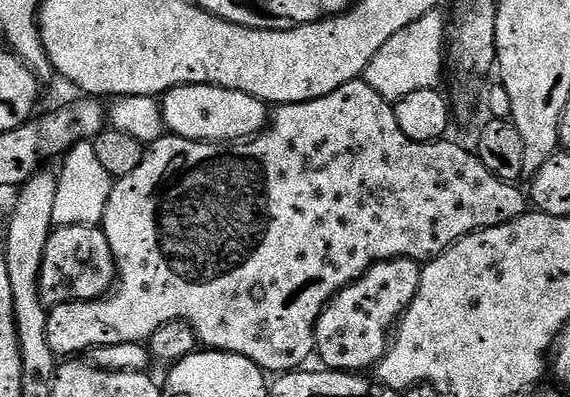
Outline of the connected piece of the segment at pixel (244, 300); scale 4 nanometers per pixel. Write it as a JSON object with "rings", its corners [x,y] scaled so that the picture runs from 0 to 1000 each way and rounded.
{"rings":[[[628,199],[609,209],[602,219],[595,219],[588,229],[581,229],[581,239],[567,239],[560,249],[546,249],[539,259],[511,259],[509,264],[488,264],[477,277],[475,302],[465,327],[453,335],[449,345],[439,345],[428,355],[414,360],[382,360],[379,355],[337,355],[335,350],[321,350],[319,345],[307,345],[302,340],[288,340],[268,363],[263,363],[254,380],[254,398],[251,411],[244,411],[244,421],[237,421],[237,431],[230,431],[230,441],[221,446],[204,448],[195,491],[188,501],[188,521],[184,539],[175,562],[175,574],[184,579],[188,592],[188,612],[198,635],[198,650],[205,665],[205,710],[202,725],[189,743],[174,748],[167,758],[119,758],[109,768],[95,768],[86,778],[86,801],[82,804],[82,864],[89,864],[89,884],[98,889],[102,902],[121,904],[130,894],[149,894],[170,877],[188,874],[198,866],[230,866],[239,859],[254,864],[260,861],[261,846],[272,834],[279,834],[279,824],[286,824],[289,814],[302,809],[330,809],[332,821],[346,836],[347,861],[361,882],[379,884],[382,889],[411,889],[412,894],[426,894],[433,904],[440,904],[458,929],[463,929],[467,942],[491,945],[496,940],[512,940],[526,932],[528,919],[544,897],[553,889],[553,872],[549,856],[553,854],[553,819],[560,804],[560,793],[567,786],[584,746],[605,728],[618,708],[628,708],[642,683],[654,668],[663,668],[667,657],[691,657],[702,647],[712,647],[733,662],[751,662],[767,647],[772,637],[781,637],[791,625],[805,602],[812,602],[823,587],[833,587],[840,577],[853,577],[854,572],[875,572],[882,562],[896,562],[904,552],[911,552],[925,531],[925,486],[921,486],[902,458],[884,456],[868,441],[861,441],[861,431],[854,431],[854,421],[847,421],[847,411],[837,398],[835,383],[814,375],[809,365],[800,365],[789,350],[775,350],[772,355],[723,355],[714,350],[714,340],[707,340],[707,330],[700,330],[700,300],[693,300],[693,280],[689,264],[679,249],[672,249],[672,239],[665,239],[665,229],[658,229],[637,199]]]}

